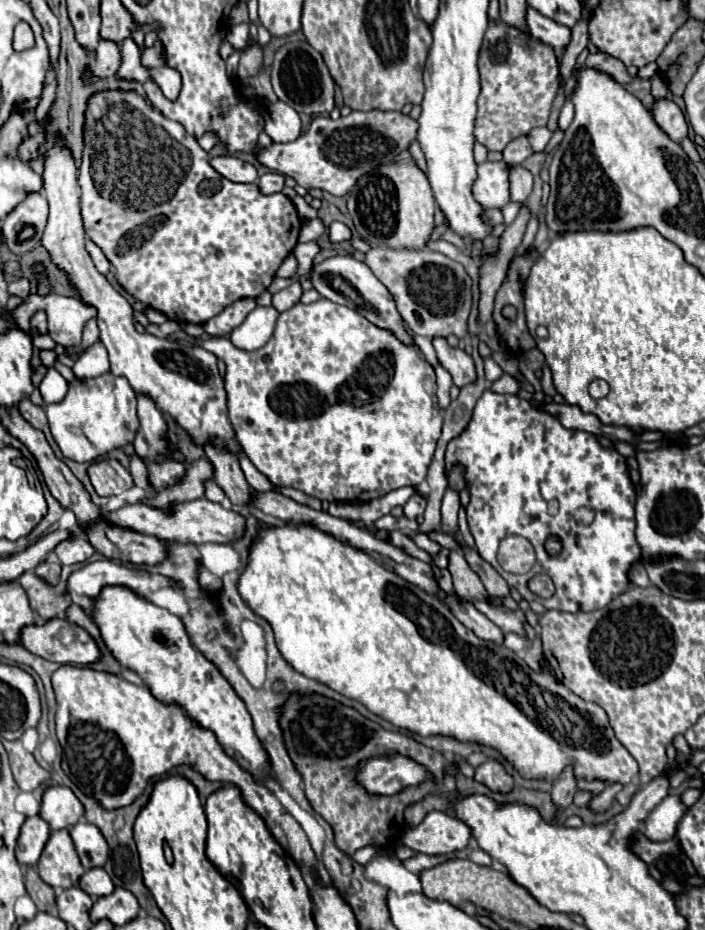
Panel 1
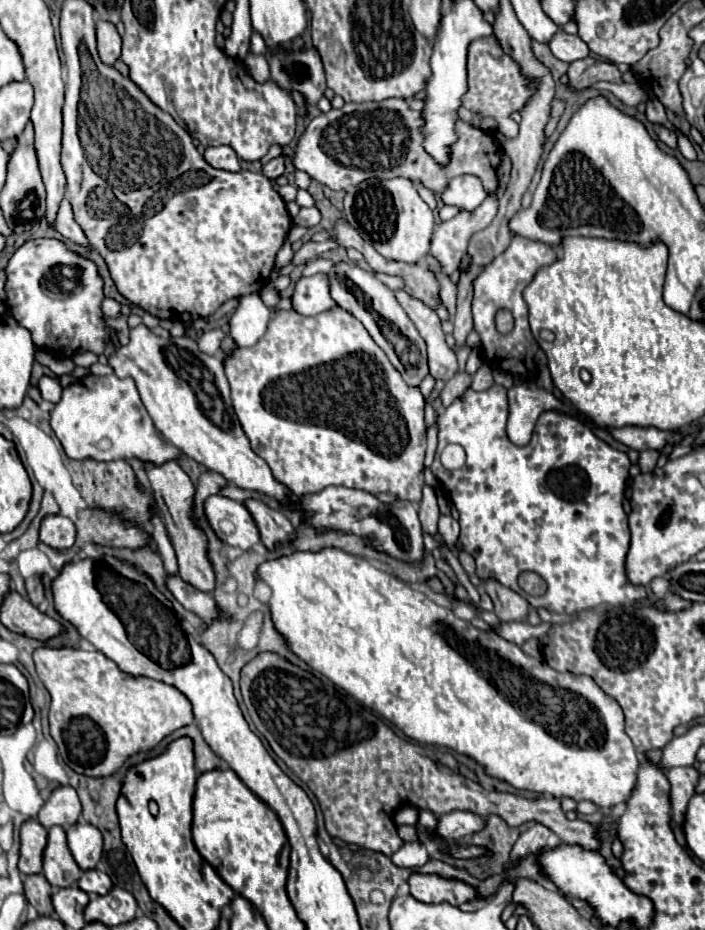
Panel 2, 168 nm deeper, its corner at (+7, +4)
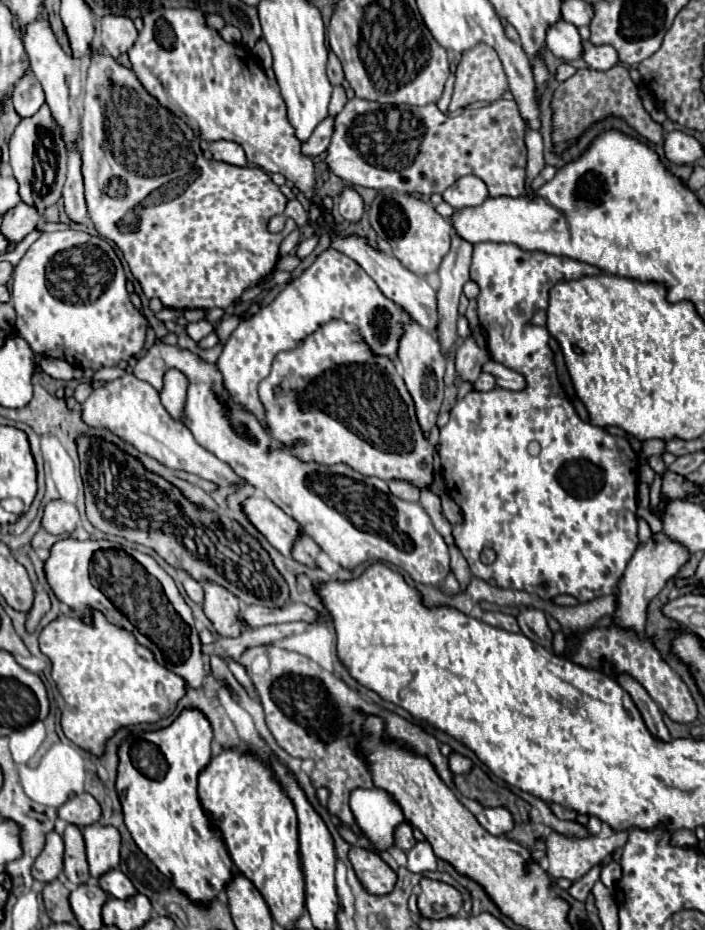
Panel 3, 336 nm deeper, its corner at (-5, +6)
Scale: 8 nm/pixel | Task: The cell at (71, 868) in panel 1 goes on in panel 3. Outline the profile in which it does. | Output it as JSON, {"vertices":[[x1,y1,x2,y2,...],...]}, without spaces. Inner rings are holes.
{"vertices":[[69,824,63,832,65,842,65,876,75,884,89,882,89,866,85,856,83,834,75,824]]}

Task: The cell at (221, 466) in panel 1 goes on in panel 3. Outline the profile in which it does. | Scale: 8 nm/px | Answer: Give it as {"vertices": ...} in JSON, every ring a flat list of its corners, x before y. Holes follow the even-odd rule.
{"vertices":[[301,534,301,536,297,538,295,548,293,548,293,558,295,558,297,562,305,564,305,566,317,566,315,558,317,558,319,552,321,552,321,548,313,542,313,538,307,536,307,534]]}

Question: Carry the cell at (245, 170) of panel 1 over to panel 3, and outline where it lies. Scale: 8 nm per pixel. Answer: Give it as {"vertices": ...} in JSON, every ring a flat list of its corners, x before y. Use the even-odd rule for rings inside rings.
{"vertices":[[217,140,217,142,211,142,209,150,211,150,215,160,221,160,221,162,227,162,227,164,233,164,233,166,245,166,247,164,245,152,235,142]]}

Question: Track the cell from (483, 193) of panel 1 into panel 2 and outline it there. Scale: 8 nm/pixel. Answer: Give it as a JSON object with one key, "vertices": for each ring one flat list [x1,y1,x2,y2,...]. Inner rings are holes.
{"vertices":[[471,174,453,178,449,188,441,194,445,204,459,206,463,210,475,210,485,200,485,196,489,196,489,192,483,188,483,182]]}

